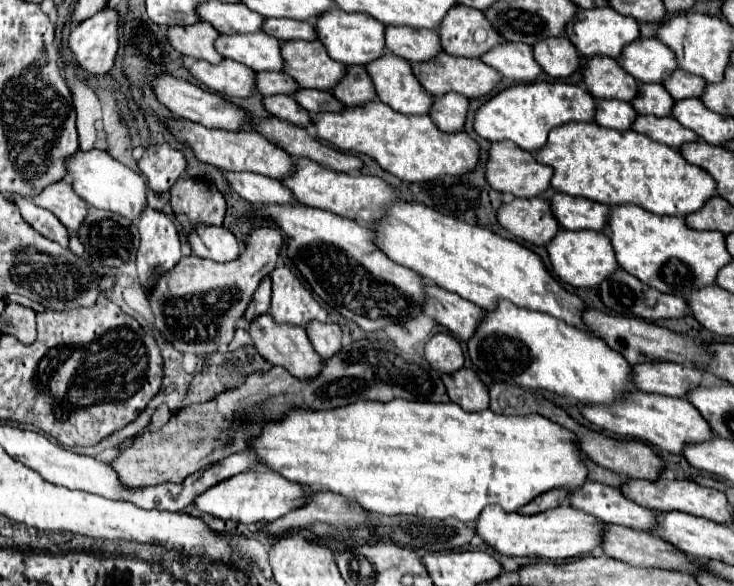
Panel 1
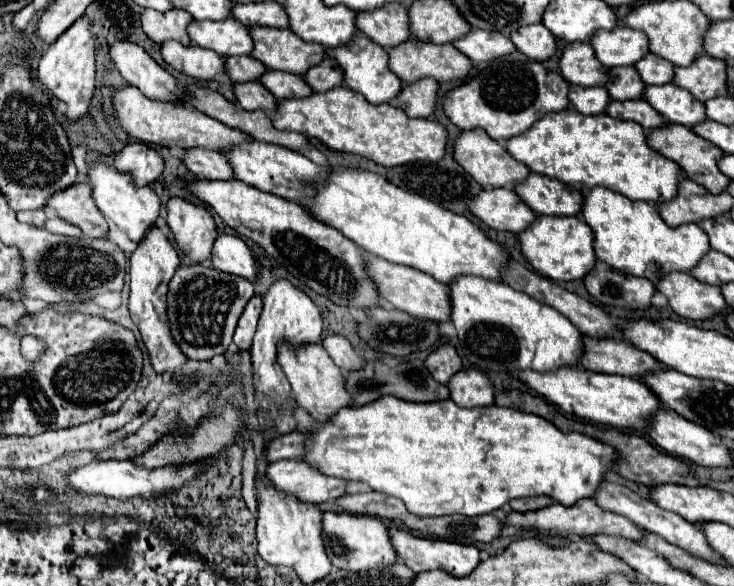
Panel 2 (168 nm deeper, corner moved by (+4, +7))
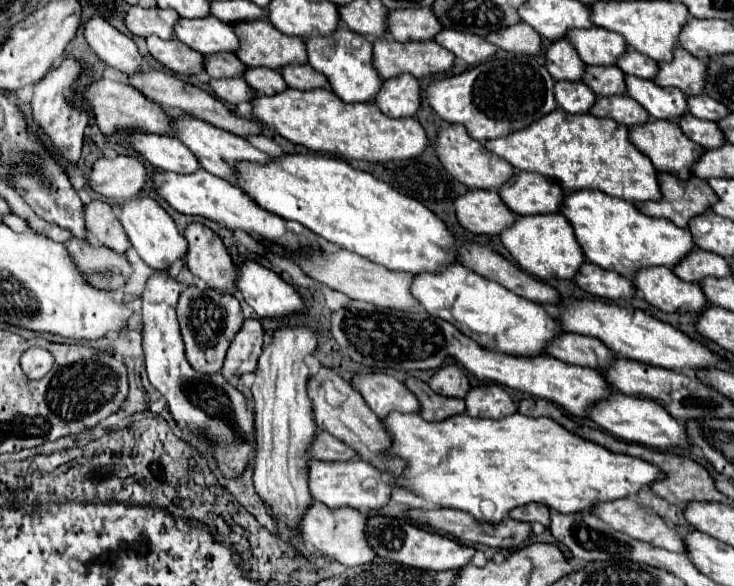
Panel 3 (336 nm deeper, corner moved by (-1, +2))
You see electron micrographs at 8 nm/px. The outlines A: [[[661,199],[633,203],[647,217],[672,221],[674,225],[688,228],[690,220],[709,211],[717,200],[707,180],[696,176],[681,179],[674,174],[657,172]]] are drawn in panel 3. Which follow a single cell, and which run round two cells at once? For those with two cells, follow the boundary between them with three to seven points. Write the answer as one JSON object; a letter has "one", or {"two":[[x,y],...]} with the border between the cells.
{"A":"one"}

